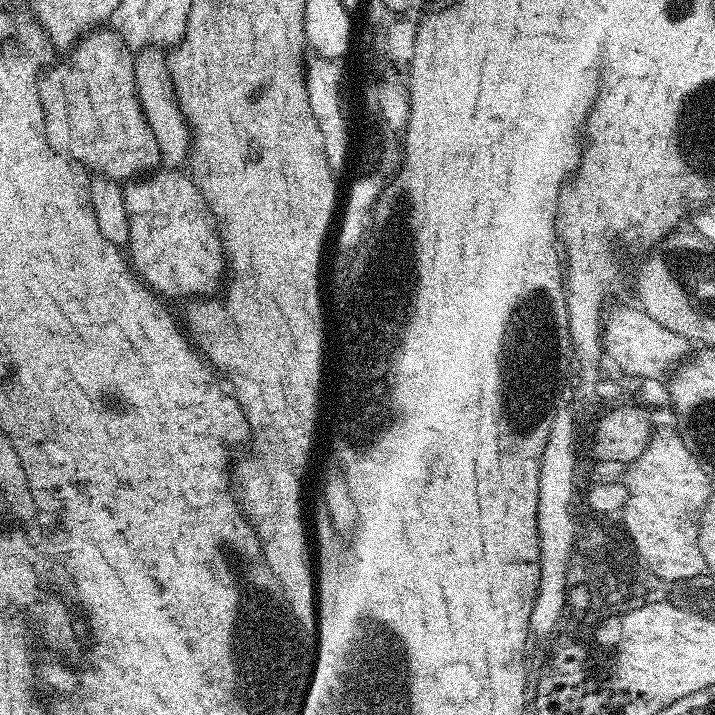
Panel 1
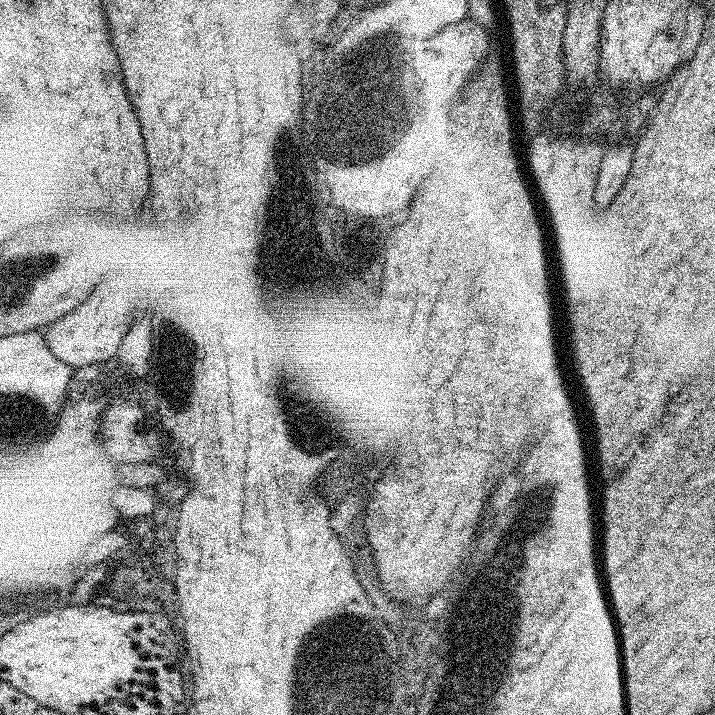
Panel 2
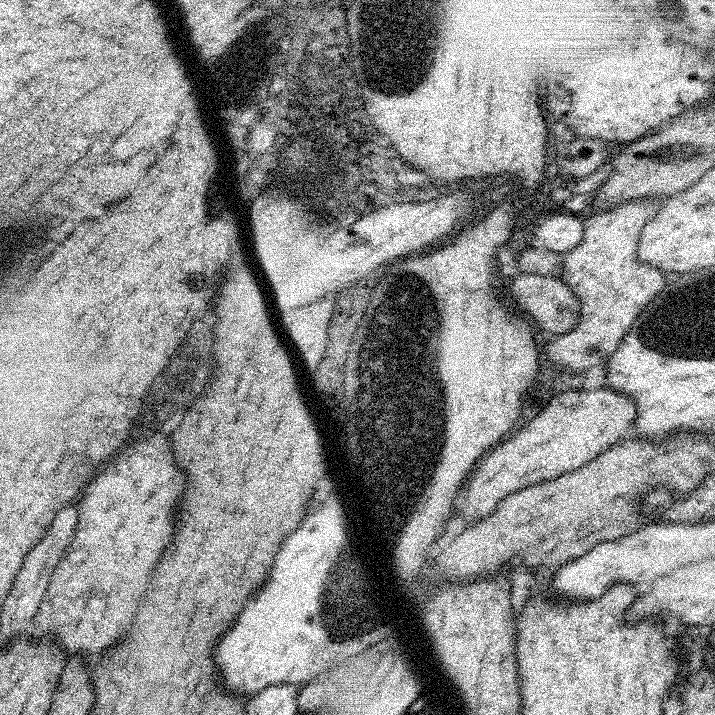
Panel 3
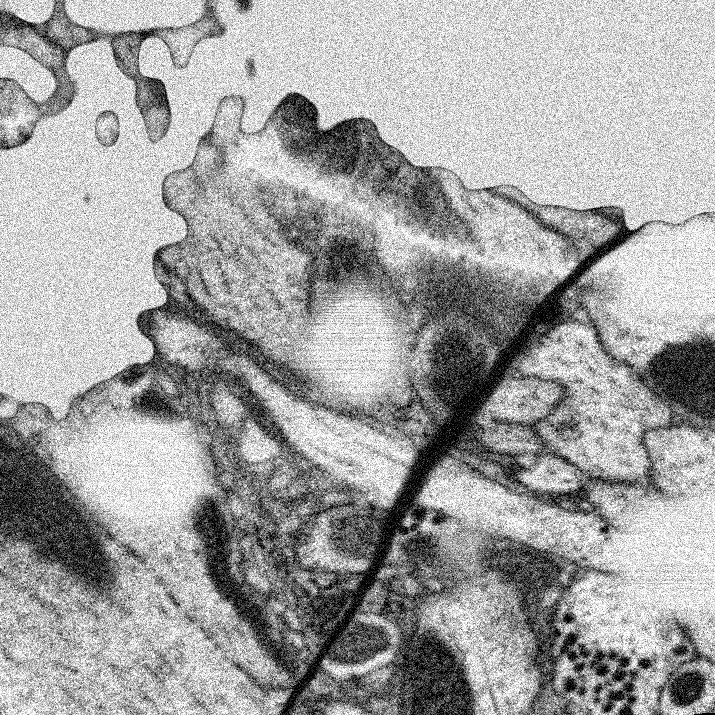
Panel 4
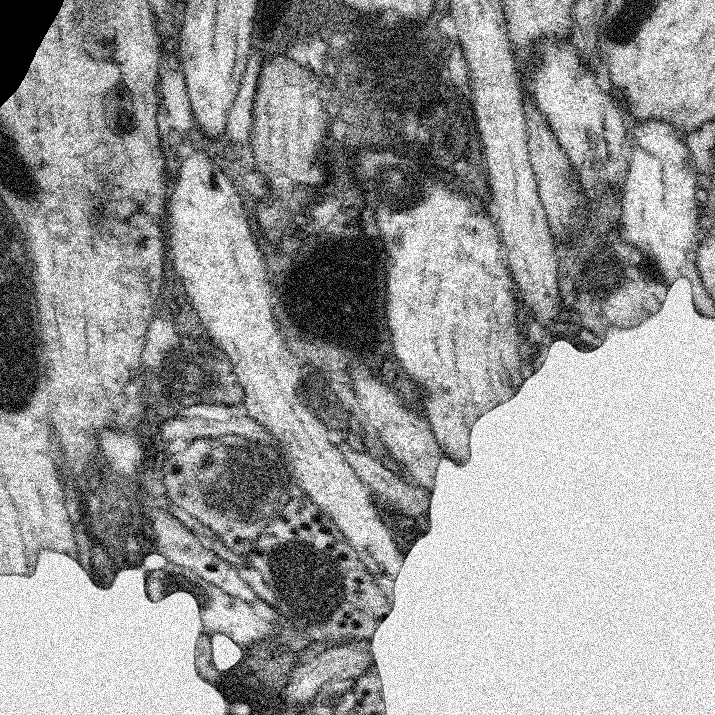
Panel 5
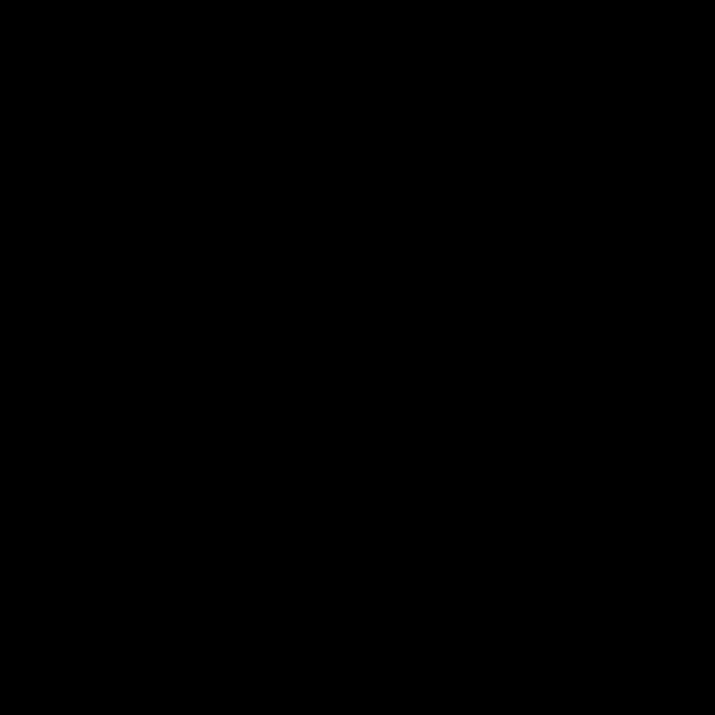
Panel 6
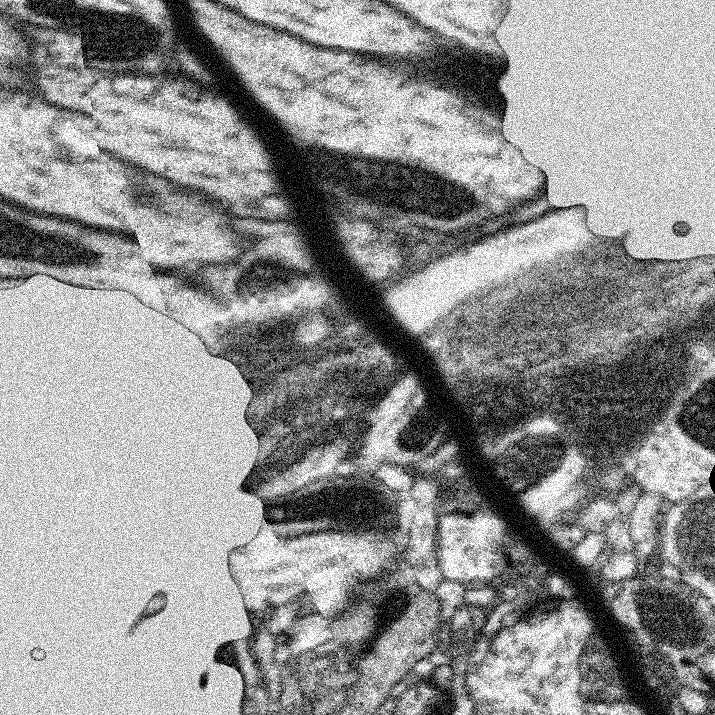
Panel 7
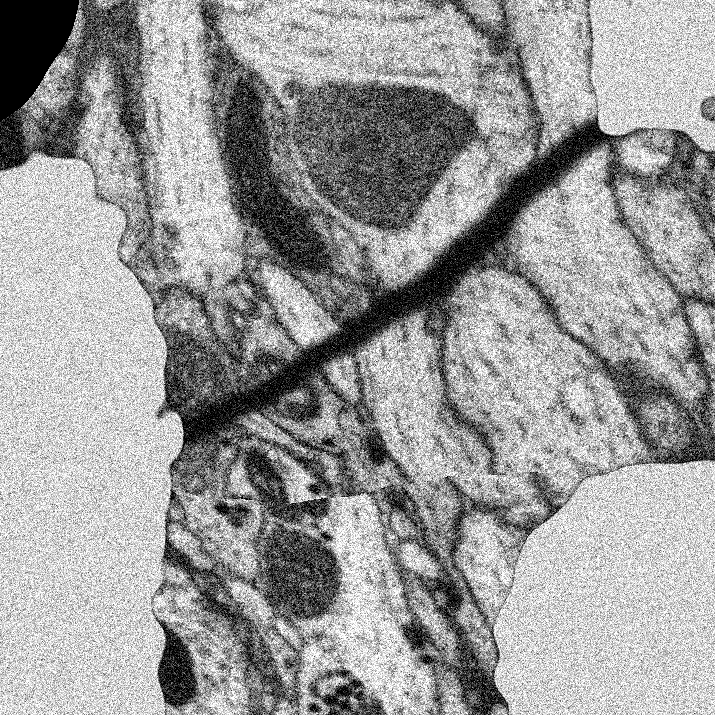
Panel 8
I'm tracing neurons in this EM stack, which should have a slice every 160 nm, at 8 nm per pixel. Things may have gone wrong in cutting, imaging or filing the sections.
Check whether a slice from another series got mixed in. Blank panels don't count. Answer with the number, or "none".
7

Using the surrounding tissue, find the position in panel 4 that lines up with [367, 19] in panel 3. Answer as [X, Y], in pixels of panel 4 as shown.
[407, 698]

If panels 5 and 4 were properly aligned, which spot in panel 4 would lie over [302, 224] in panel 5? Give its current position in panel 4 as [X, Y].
[257, 284]

